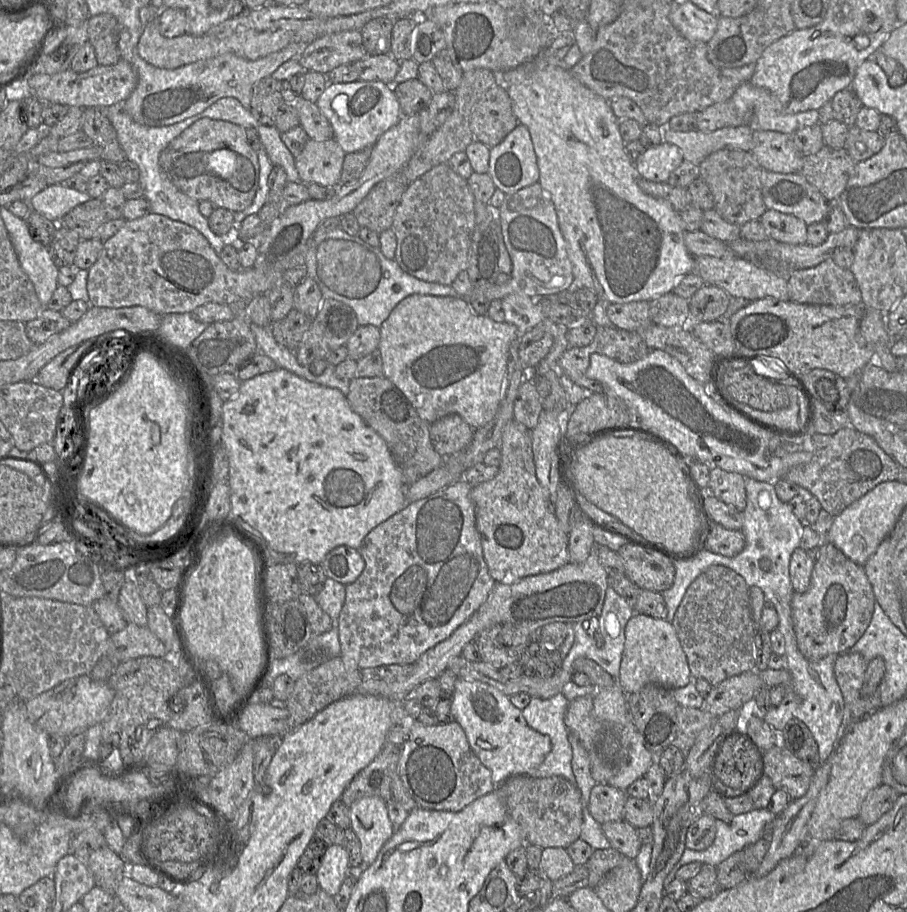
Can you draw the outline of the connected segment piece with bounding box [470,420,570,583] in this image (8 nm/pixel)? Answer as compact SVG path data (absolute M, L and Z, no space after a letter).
M515 420L509 421L503 429L499 449L501 461L496 476L473 485L470 493L475 507L476 529L480 535L484 560L489 574L496 583L551 572L570 562L568 534L562 529L555 515L555 506L549 502L548 495L536 477L531 430Z

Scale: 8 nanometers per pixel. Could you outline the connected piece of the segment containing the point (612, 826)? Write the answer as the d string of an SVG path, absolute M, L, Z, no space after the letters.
M619 820L602 824L601 829L612 848L618 850L629 859L637 857L642 846L637 834L637 828L625 820Z

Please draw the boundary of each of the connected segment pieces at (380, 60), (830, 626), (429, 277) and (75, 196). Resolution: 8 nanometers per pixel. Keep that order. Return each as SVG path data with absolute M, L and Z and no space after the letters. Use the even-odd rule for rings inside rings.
M390 54L370 56L351 64L359 75L360 81L381 81L393 86L399 71L399 61Z
M822 542L808 590L795 592L791 602L794 631L802 655L809 661L817 661L849 651L867 630L875 603L864 566L850 560L833 544Z
M447 163L439 164L433 167L432 169L424 173L422 176L420 176L418 179L413 181L410 185L408 185L396 209L392 223L392 229L395 232L397 238L397 247L394 259L398 263L400 268L406 273L423 281L435 282L443 285L452 285L457 275L461 271L466 271L467 268L467 261L469 258L469 247L471 244L474 228L476 226L474 204L475 198L468 185L467 180L455 173Z
M55 184L36 194L29 204L32 210L47 219L60 222L73 208L90 199L87 192L80 192L63 184Z

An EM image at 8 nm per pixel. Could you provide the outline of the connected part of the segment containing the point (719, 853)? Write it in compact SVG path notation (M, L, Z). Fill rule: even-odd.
M763 808L733 815L728 823L715 820L716 835L711 846L702 851L686 848L668 876L692 862L718 866L733 853L756 843L766 834L766 831L770 834L771 823L775 818L776 815L768 808Z

